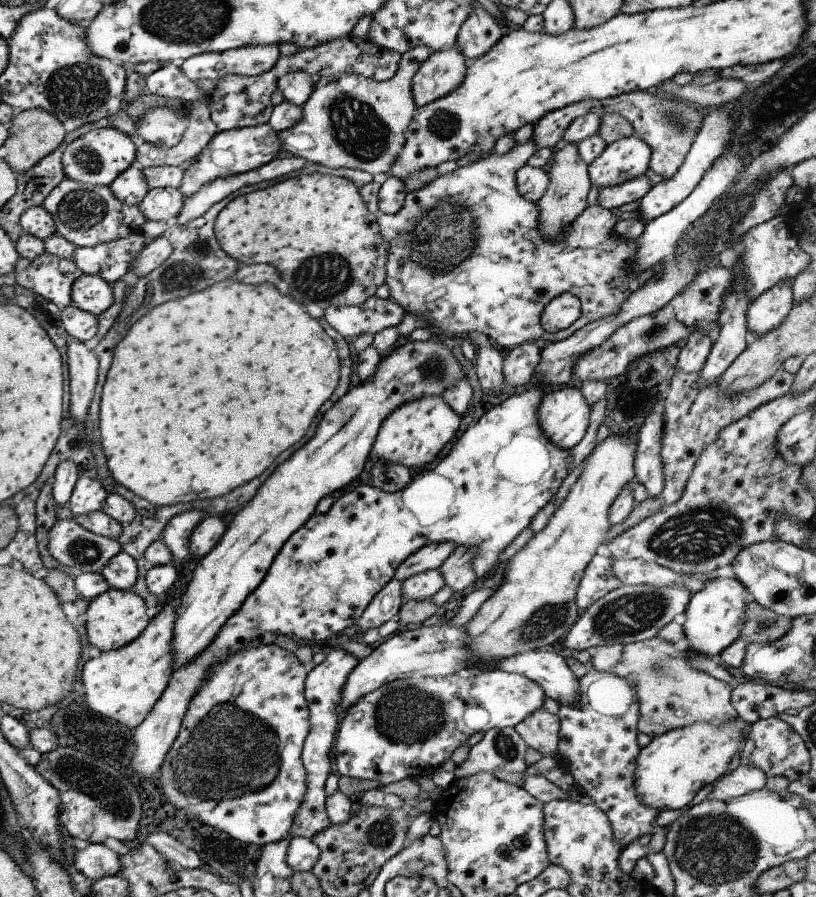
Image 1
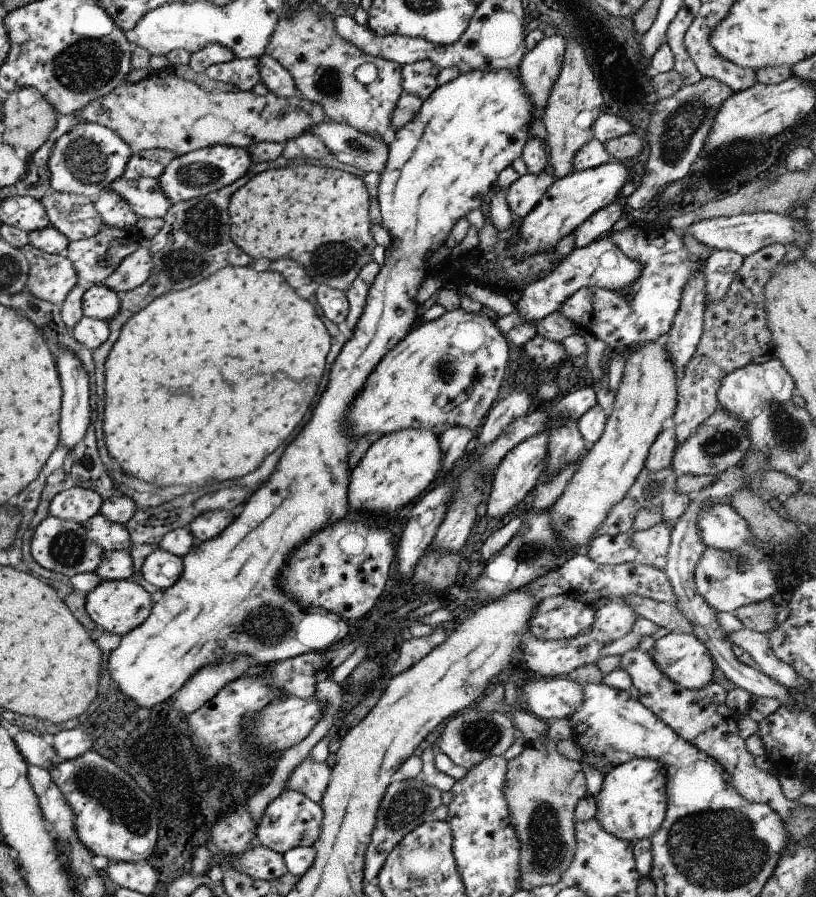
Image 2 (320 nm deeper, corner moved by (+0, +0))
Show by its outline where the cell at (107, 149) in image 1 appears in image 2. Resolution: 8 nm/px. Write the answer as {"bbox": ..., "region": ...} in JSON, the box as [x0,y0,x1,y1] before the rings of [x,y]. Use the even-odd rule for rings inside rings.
{"bbox":[48,122,132,200],"region":[[[91,122],[78,123],[59,138],[53,139],[48,160],[49,185],[59,193],[71,193],[95,200],[101,190],[122,177],[127,160],[132,155],[129,146],[105,126]]]}

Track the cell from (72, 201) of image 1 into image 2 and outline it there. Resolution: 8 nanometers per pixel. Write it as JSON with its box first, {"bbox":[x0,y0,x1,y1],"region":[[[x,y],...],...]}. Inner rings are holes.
{"bbox":[40,192,103,242],"region":[[[54,192],[44,195],[40,204],[45,210],[49,225],[70,242],[91,238],[103,226],[93,201],[81,195]]]}

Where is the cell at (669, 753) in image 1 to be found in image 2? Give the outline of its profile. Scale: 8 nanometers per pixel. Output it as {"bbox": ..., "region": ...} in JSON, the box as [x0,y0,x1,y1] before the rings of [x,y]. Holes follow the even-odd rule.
{"bbox":[593,758,666,843],"region":[[[633,758],[611,768],[605,774],[601,792],[597,794],[597,798],[593,798],[596,807],[595,820],[607,834],[613,834],[615,838],[621,838],[626,842],[633,843],[639,838],[649,839],[657,830],[660,830],[661,822],[665,819],[666,798],[665,766],[653,758]]]}

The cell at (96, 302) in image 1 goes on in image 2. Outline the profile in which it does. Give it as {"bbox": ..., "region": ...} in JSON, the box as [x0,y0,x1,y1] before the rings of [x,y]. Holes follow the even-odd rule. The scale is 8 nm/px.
{"bbox":[81,285,119,323],"region":[[[100,285],[87,288],[81,296],[83,316],[107,323],[119,311],[119,294]]]}

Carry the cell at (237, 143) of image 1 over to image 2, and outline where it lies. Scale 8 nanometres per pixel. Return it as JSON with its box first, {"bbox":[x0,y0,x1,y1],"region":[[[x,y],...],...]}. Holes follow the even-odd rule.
{"bbox":[156,145,253,205],"region":[[[214,145],[181,156],[177,155],[163,168],[161,176],[156,180],[159,182],[161,193],[169,200],[169,205],[171,205],[206,196],[232,184],[245,175],[249,164],[252,163],[253,160],[250,158],[247,149]]]}

